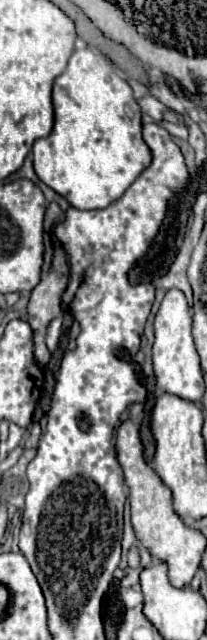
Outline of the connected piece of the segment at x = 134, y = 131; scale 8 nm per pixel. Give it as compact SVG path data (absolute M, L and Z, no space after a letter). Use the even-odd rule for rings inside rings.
M86 47L74 51L66 71L56 77L52 89L54 103L54 129L48 137L38 139L34 143L34 171L36 175L52 187L56 193L68 199L68 203L76 209L104 209L134 183L134 179L150 165L150 149L142 141L142 111L136 103L132 87L128 81L116 71L114 63Z

